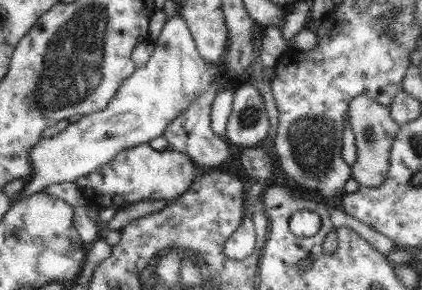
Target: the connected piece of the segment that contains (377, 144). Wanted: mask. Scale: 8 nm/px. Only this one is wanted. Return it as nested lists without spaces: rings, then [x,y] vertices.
[[[366,95],[355,96],[349,104],[349,123],[355,133],[356,144],[356,160],[351,165],[351,178],[361,187],[379,186],[387,178],[391,147],[400,128],[389,111],[389,107],[379,105]]]

